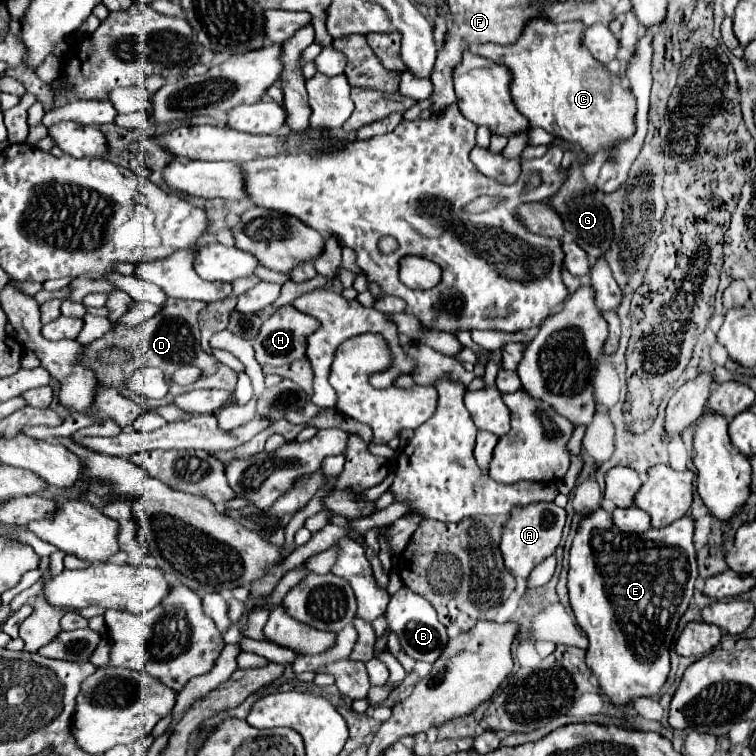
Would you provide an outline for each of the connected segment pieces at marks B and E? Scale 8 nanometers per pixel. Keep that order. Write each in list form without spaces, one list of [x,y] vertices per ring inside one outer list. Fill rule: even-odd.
[[[402,587],[392,595],[386,611],[386,621],[388,621],[390,633],[394,633],[400,639],[404,653],[416,661],[434,663],[440,657],[442,649],[446,647],[446,639],[448,639],[446,627],[436,619],[434,607],[424,597],[418,597],[416,593],[412,593],[408,587]]]
[[[598,509],[580,523],[570,549],[570,605],[580,629],[590,641],[586,649],[586,665],[598,677],[602,695],[608,695],[610,703],[616,707],[632,705],[636,697],[658,695],[668,679],[670,645],[674,641],[678,621],[694,595],[694,583],[698,575],[694,529],[696,521],[690,513],[668,527],[648,529],[642,535],[618,531],[610,513],[604,509]]]

